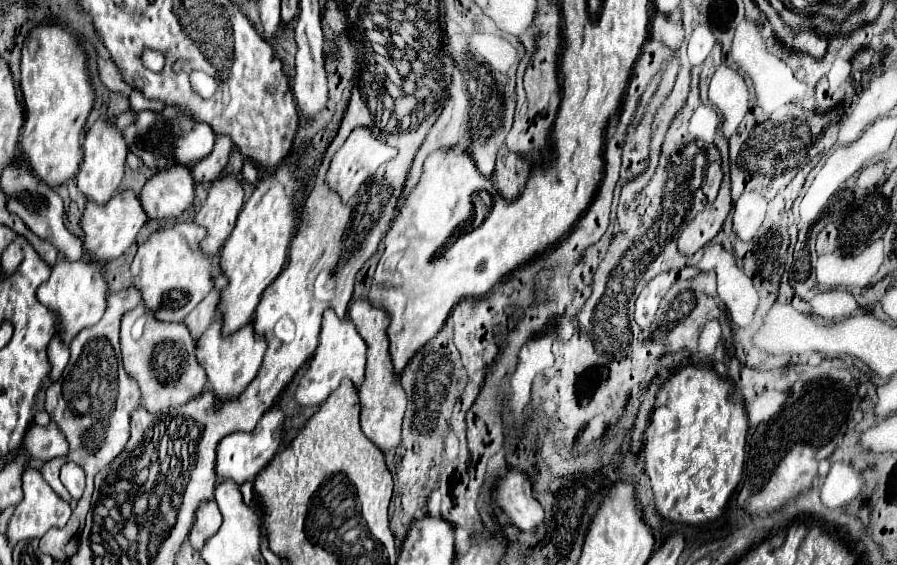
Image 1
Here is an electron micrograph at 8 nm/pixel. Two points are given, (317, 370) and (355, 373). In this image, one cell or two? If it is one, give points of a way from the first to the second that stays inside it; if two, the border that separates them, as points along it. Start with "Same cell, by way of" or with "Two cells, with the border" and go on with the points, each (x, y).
Same cell, by way of (328, 367)

